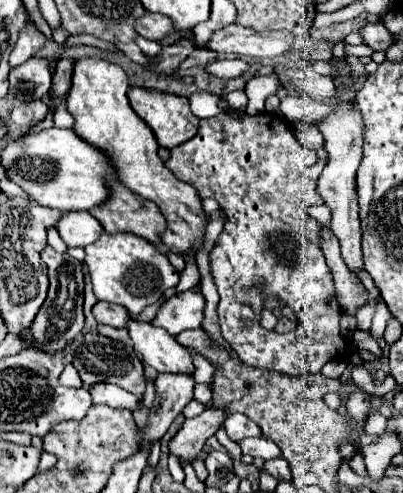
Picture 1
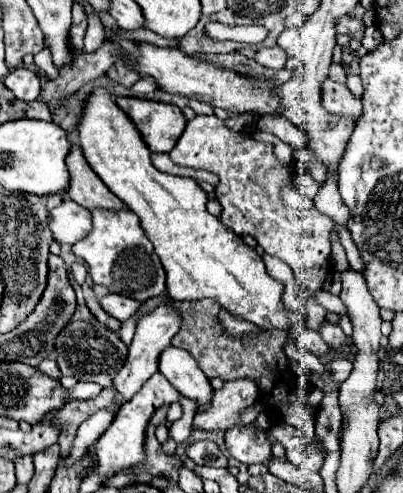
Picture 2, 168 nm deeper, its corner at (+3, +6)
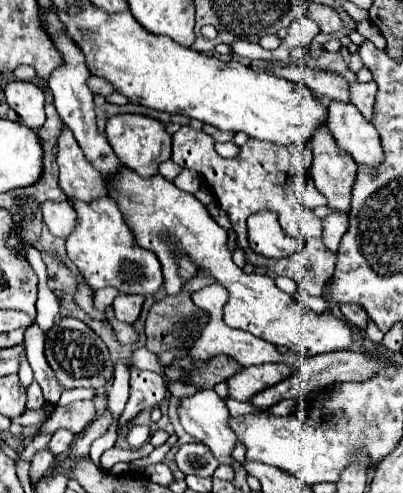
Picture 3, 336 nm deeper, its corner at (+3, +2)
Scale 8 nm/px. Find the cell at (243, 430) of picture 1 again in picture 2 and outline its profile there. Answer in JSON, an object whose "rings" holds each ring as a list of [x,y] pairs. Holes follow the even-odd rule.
{"rings":[[[235,426],[225,432],[225,444],[229,454],[243,464],[267,464],[271,458],[271,442],[267,440],[267,432],[249,426]]]}

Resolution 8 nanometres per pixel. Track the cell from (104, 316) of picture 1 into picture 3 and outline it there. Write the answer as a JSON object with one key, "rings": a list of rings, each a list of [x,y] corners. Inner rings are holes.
{"rings":[[[119,294],[113,302],[113,312],[115,312],[115,318],[121,320],[121,322],[127,322],[127,324],[133,324],[139,314],[141,314],[141,306],[143,306],[143,296],[139,294]]]}

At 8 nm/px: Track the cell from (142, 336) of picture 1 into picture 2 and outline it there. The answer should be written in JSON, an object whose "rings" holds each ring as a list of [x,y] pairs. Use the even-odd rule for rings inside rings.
{"rings":[[[167,346],[163,356],[159,356],[159,372],[185,396],[197,400],[197,410],[205,408],[211,402],[213,388],[209,378],[199,372],[199,366],[187,352],[175,346]]]}

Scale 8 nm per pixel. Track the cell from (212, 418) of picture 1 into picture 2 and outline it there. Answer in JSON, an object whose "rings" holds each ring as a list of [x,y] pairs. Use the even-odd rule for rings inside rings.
{"rings":[[[231,380],[221,390],[215,390],[215,398],[207,406],[207,412],[195,412],[193,430],[227,430],[235,426],[241,412],[257,402],[259,390],[253,380]]]}

